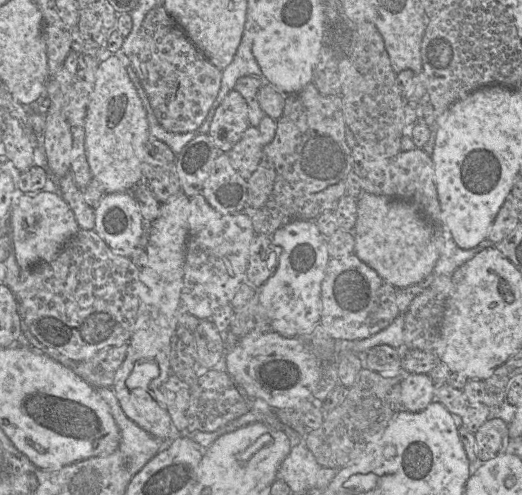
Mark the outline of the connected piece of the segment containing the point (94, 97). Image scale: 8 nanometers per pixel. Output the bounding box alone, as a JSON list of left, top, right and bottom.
[84,54,150,193]

